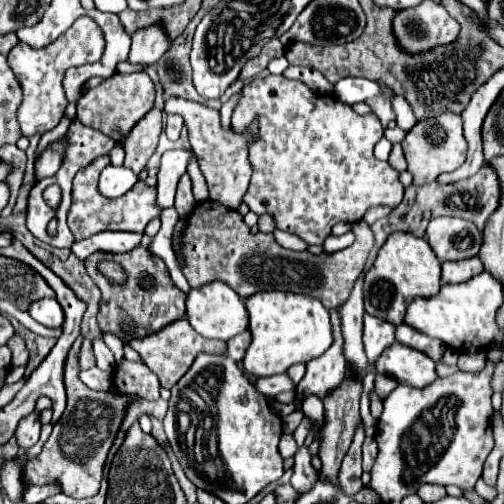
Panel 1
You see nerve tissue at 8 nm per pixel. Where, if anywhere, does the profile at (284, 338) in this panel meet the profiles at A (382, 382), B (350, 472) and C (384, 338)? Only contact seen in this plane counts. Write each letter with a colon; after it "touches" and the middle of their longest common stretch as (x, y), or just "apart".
A: apart
B: apart
C: apart

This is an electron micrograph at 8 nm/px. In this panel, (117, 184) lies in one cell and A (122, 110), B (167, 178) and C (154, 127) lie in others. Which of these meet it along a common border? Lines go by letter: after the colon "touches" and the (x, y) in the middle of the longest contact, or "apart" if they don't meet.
A: apart
B: apart
C: touches (131, 169)

